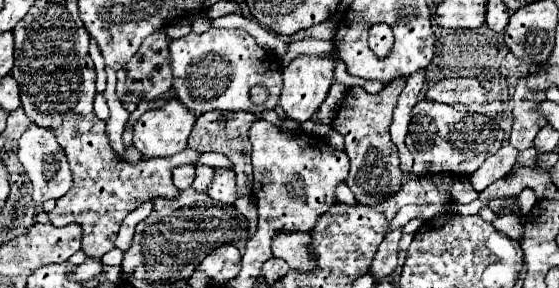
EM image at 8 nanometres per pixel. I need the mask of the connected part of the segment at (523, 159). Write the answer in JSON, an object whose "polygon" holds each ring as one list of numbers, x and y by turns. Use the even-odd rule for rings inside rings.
{"polygon":[[528,148,528,150,518,154,518,160,516,160,514,168,518,168,518,166,536,166,536,158,538,158,538,152,534,148]]}

